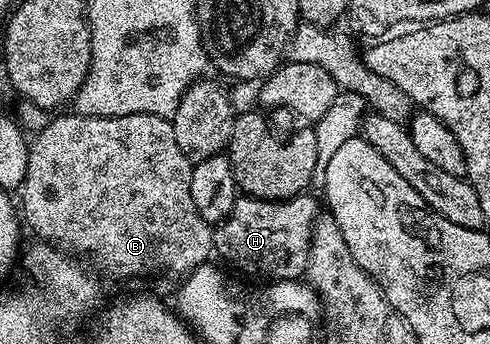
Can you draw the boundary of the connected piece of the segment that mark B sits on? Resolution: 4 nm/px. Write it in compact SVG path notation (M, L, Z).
M147 112L140 114L124 114L123 116L58 116L47 119L42 127L30 140L28 154L28 174L20 189L20 216L35 232L39 241L57 246L71 254L77 254L87 261L95 260L106 272L114 276L178 276L185 278L211 259L214 252L214 228L196 210L196 202L192 202L192 161L176 146L174 125L167 117L153 116Z

